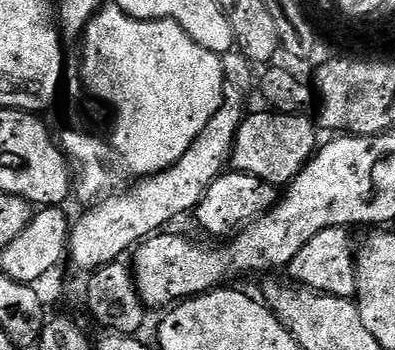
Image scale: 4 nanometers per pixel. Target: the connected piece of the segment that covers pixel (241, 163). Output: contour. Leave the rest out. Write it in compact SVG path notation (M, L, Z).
M264 111L255 112L252 116L251 113L244 115L235 135L230 167L237 172L253 174L253 178L261 178L266 184L286 186L297 178L297 174L301 174L303 167L315 155L320 143L319 136L315 133L317 124L307 114Z

